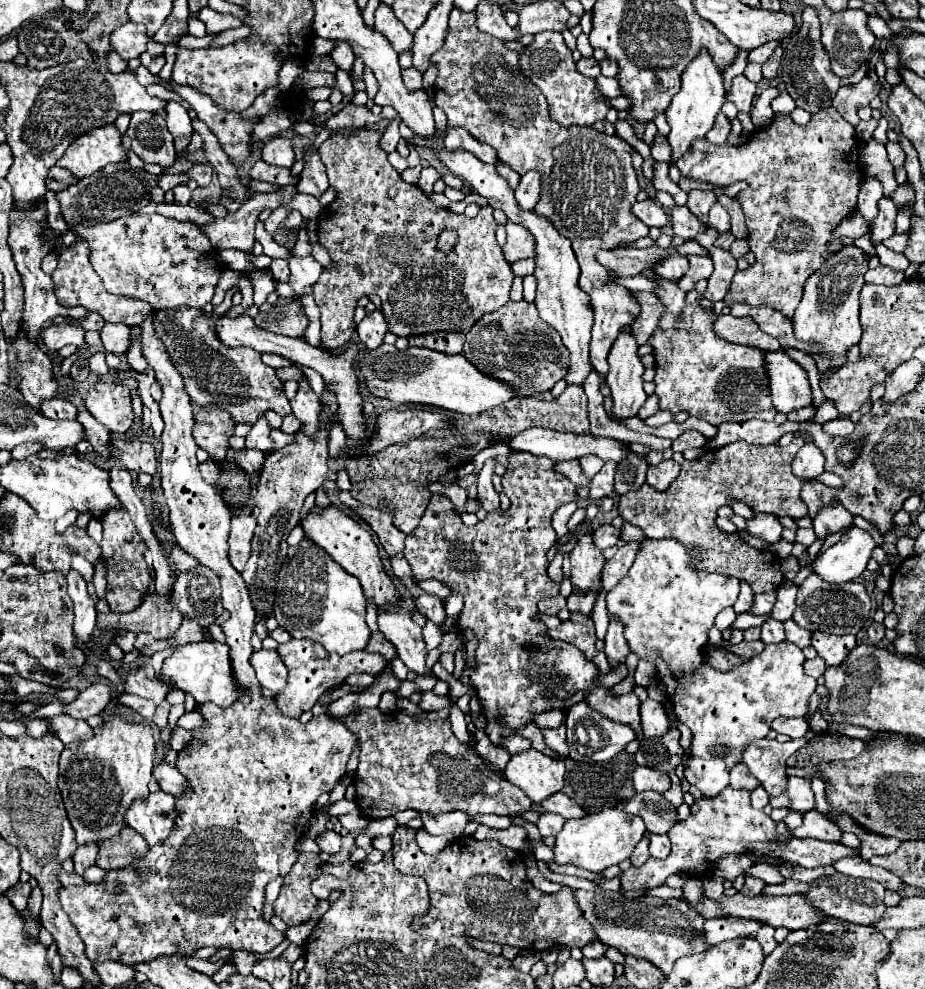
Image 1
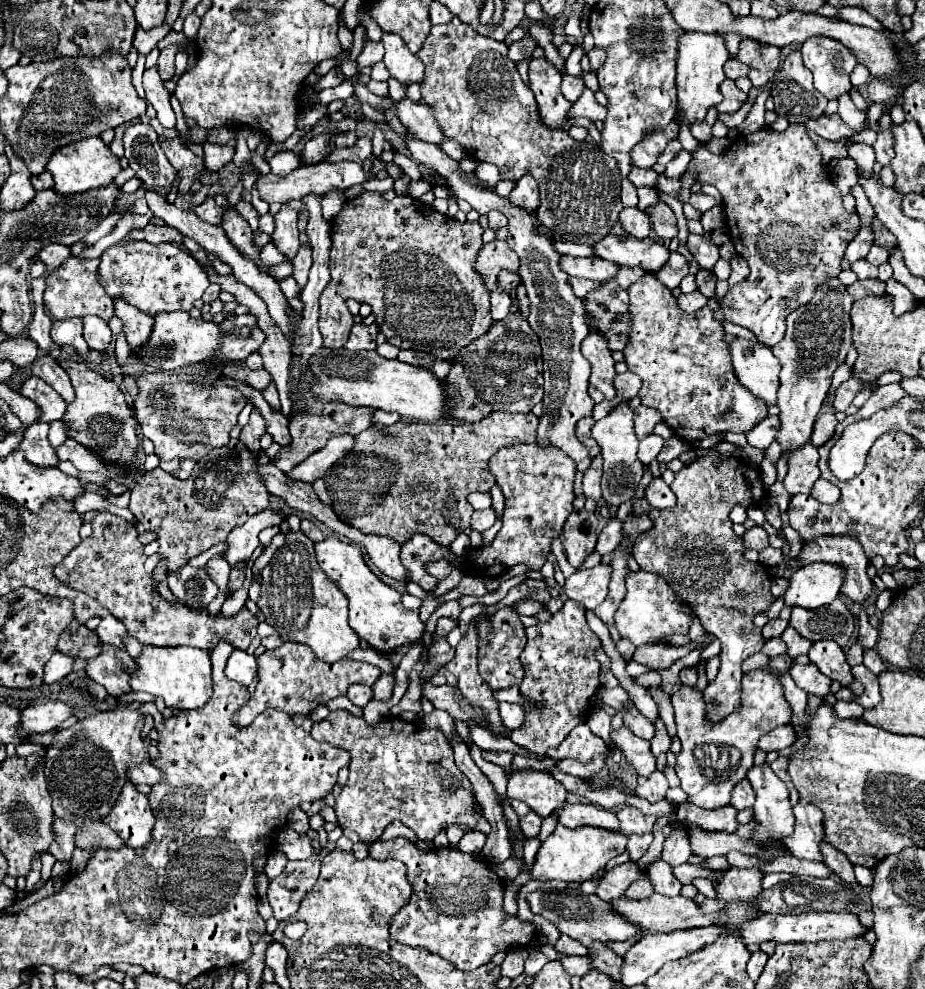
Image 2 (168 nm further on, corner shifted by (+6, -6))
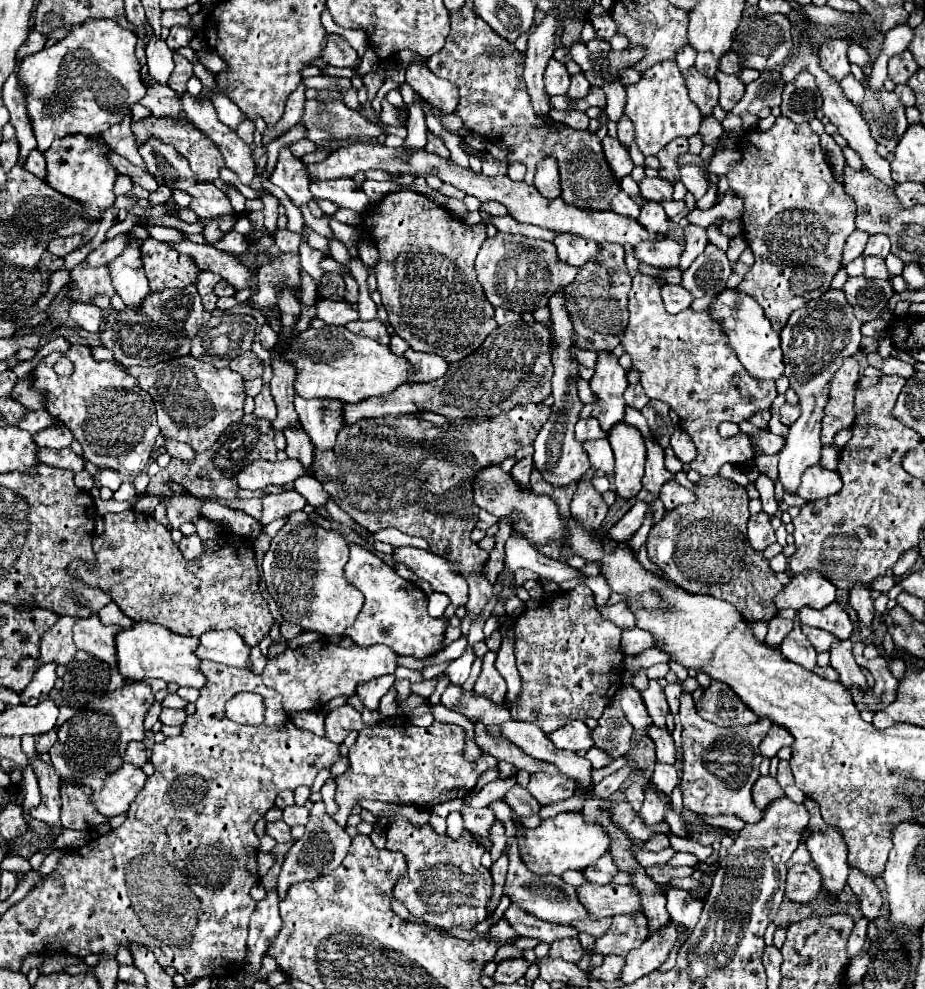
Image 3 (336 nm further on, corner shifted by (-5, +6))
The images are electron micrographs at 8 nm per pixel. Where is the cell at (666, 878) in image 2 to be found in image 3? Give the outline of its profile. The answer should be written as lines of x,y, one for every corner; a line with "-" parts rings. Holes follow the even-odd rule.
671,889
667,893
667,911
671,915
671,921
675,925
679,925
679,929
683,929
683,937
679,937
679,945
675,945
675,951
671,953
671,961
675,961
677,949
683,945
683,941
689,937
689,933
693,931
693,927
699,921
703,909
703,901
693,899
687,891
683,889

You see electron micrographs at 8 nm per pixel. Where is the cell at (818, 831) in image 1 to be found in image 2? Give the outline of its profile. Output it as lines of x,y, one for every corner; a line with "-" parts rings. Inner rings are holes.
826,841
824,845
820,845
820,853
824,853
824,863
834,871
834,875
838,875
846,883
856,883
852,863
848,861
848,857
844,857
844,853
840,853
838,849
832,849
832,845
828,845

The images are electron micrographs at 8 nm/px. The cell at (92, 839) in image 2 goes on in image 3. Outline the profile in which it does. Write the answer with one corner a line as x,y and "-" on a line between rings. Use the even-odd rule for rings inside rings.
61,781
61,823
65,829
91,831
105,817
89,803
89,787

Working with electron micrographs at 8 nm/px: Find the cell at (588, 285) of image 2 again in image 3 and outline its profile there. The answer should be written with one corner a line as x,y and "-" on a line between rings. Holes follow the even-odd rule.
497,233
495,237
483,241
475,259
475,273
477,281
483,285
487,301
493,307
505,307
515,313
533,313
539,307
547,307
549,297
575,279
577,267
567,267
567,263
561,263
553,243
549,241

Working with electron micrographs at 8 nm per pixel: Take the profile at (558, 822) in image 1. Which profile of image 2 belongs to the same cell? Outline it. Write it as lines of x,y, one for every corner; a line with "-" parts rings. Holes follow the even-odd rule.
532,811
524,819
520,819
520,827
522,827
526,837
538,837
540,835
540,823
542,823
542,817
532,813

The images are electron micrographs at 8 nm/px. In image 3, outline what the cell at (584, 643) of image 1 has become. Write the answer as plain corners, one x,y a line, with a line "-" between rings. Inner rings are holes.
579,585
573,591
557,593
553,599
545,599
537,609
525,609
515,619
515,657
521,675
521,693
511,703
509,711
515,721
527,721
541,727
543,733
551,733
563,727
571,719
583,721
589,729
597,727
597,719
603,709
613,701
621,689
623,673
623,649
619,645
621,629
601,619
595,599
589,587

